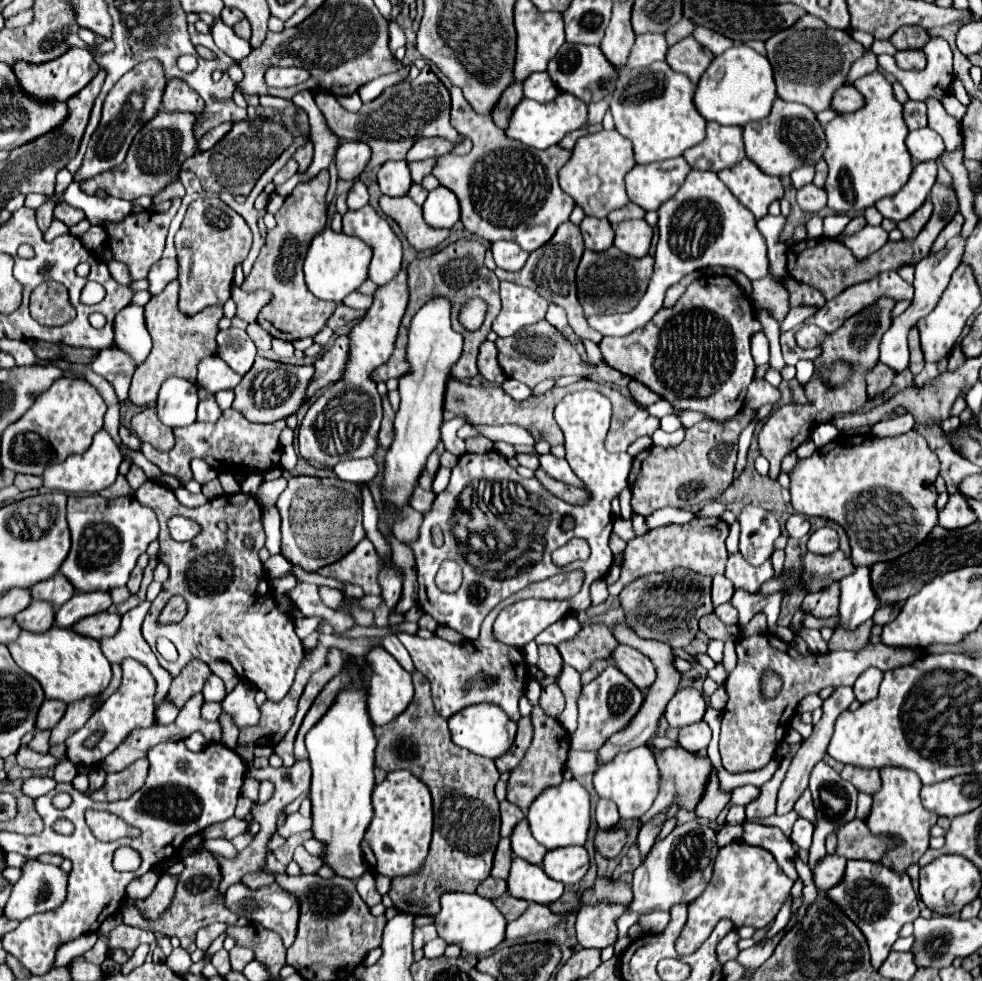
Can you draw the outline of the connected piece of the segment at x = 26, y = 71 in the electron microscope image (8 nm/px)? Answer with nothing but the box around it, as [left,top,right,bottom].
[13,48,99,100]

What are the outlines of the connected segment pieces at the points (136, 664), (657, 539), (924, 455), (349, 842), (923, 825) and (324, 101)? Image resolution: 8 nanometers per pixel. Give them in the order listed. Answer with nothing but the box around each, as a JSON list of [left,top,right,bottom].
[[65,658,155,768],[609,518,729,596],[789,432,939,564],[305,658,377,880],[867,768,939,874],[315,66,459,168]]

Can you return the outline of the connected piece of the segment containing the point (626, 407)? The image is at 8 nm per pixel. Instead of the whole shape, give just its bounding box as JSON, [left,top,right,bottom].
[601,386,659,452]

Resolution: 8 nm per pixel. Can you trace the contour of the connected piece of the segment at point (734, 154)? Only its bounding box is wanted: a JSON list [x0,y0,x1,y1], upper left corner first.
[683,122,745,172]

